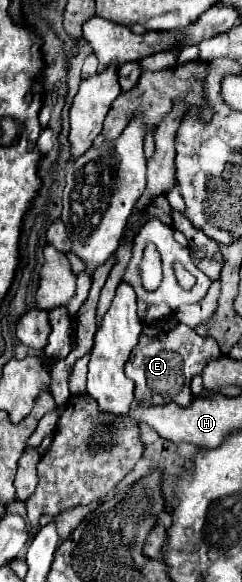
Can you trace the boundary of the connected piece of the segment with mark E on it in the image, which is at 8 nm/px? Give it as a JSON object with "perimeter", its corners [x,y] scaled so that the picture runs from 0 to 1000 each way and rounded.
{"perimeter":[[[727,557],[711,567],[661,570],[645,581],[603,574],[579,577],[554,598],[554,612],[537,615],[537,625],[562,632],[562,639],[521,639],[521,646],[562,660],[554,677],[570,687],[620,687],[645,694],[727,691],[769,698],[793,691],[785,653],[826,643],[868,619],[901,619],[909,612],[917,605],[884,584],[826,581],[810,567],[769,557]]]}

